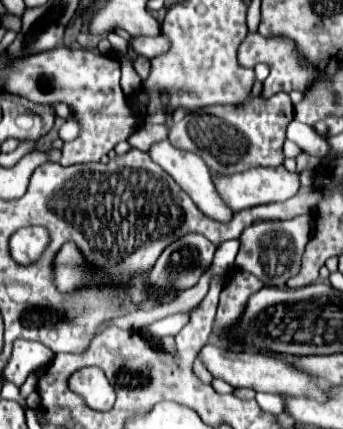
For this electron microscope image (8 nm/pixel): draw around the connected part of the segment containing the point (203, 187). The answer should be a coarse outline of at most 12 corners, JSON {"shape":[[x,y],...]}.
{"shape":[[169,141],[149,155],[209,219],[229,223],[231,207],[213,189],[197,153]]}

